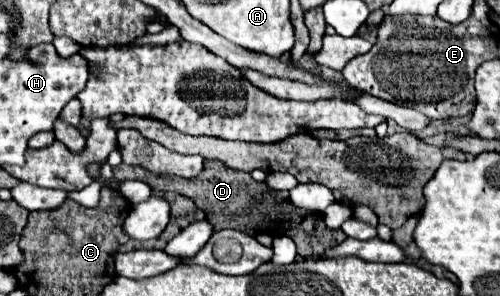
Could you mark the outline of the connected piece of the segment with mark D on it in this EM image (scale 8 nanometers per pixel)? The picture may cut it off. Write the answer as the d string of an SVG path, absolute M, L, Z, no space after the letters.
M206 160L204 170L196 178L180 178L180 176L170 176L170 174L152 174L144 168L138 166L128 166L120 164L114 168L114 176L118 180L142 180L146 182L154 192L178 192L194 200L196 206L200 206L208 222L212 222L214 230L224 230L224 228L234 228L240 232L246 232L250 236L256 236L260 232L266 232L270 236L290 236L296 246L298 254L302 258L314 258L324 254L328 248L338 246L344 242L344 232L342 230L332 230L324 224L322 214L314 214L310 210L302 210L294 206L288 198L288 192L278 192L268 188L266 184L256 182L248 172L236 172L222 162L216 160Z

